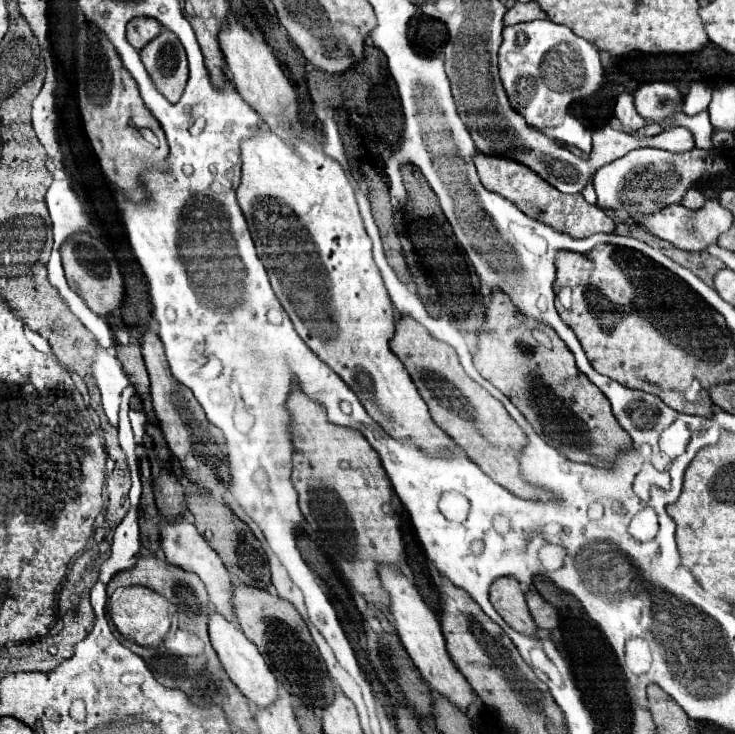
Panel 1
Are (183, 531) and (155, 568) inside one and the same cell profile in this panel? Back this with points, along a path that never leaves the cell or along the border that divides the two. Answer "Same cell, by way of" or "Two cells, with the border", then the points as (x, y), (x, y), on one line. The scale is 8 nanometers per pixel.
Two cells, with the border (162, 556), (168, 563), (180, 567), (184, 571), (195, 573), (202, 580), (211, 601), (211, 609)

